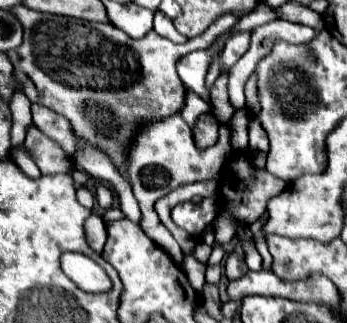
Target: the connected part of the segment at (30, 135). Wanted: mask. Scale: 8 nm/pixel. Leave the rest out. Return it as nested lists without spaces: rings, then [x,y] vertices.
[[[30,124],[26,130],[24,148],[34,158],[42,174],[68,174],[70,172],[70,158],[62,150],[62,146],[50,140],[48,136],[44,136],[34,124]]]

